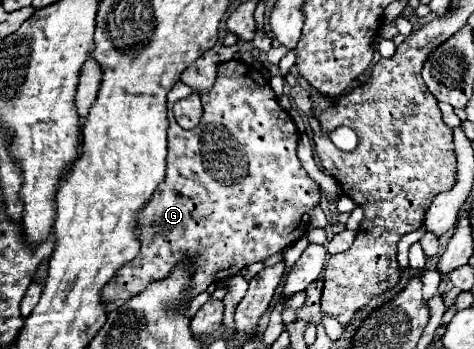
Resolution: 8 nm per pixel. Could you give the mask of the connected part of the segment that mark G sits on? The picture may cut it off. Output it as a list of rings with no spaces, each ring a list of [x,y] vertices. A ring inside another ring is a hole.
[[[242,61],[220,63],[216,85],[212,89],[200,91],[204,115],[198,127],[186,131],[172,117],[172,105],[194,93],[188,85],[178,81],[168,93],[168,157],[170,167],[162,185],[152,195],[152,201],[140,213],[140,253],[124,269],[120,269],[112,280],[102,289],[104,303],[124,303],[132,295],[142,293],[154,279],[164,279],[168,273],[182,261],[192,265],[190,289],[184,301],[194,299],[204,293],[210,283],[224,281],[226,277],[236,275],[240,269],[264,261],[294,241],[298,241],[304,231],[310,227],[310,211],[320,201],[320,189],[314,179],[308,177],[304,167],[296,157],[298,129],[290,115],[278,105],[276,93],[264,79],[264,75]]]

